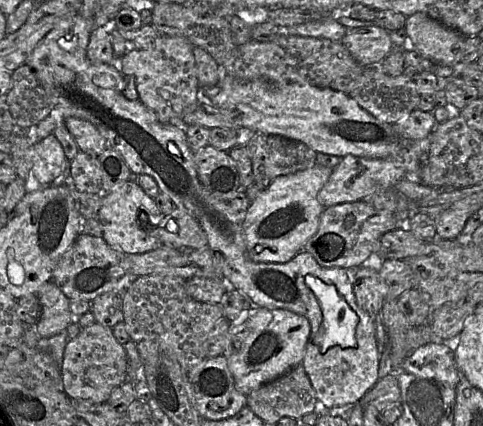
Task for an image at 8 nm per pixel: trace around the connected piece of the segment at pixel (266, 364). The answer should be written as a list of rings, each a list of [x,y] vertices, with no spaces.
[[[251,307],[231,322],[223,356],[233,375],[236,389],[249,395],[253,390],[288,373],[301,364],[310,336],[310,322],[285,309]]]

